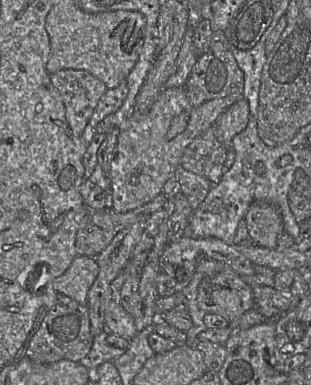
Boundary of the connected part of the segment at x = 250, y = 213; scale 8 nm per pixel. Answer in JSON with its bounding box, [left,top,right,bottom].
[244,201,283,248]

